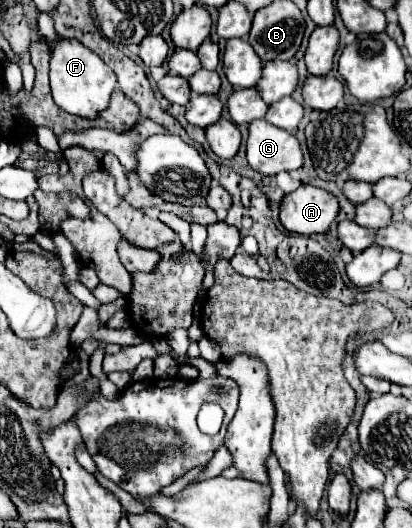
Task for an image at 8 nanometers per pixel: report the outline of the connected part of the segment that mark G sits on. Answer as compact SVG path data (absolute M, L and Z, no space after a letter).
M254 120L250 124L246 156L250 166L266 176L274 176L282 170L290 172L304 164L302 148L296 136L268 124L266 120Z

